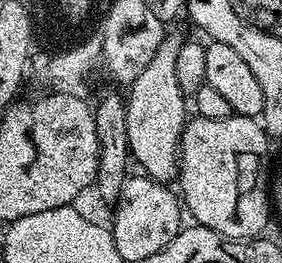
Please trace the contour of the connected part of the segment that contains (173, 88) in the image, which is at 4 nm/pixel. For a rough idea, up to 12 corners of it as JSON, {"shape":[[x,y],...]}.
{"shape":[[166,35],[127,91],[144,175],[179,172],[187,93],[182,37]]}

